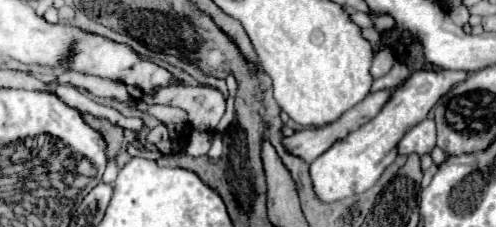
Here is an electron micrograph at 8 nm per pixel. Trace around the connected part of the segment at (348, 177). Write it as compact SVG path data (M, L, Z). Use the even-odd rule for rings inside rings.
M420 70L410 74L410 78L394 92L390 102L376 118L350 132L346 138L334 142L322 156L318 156L310 164L310 178L314 184L316 198L330 204L350 194L360 194L372 188L384 174L384 170L396 160L398 142L402 140L402 136L418 122L422 122L432 110L432 106L462 80L466 80L466 72L456 70Z

